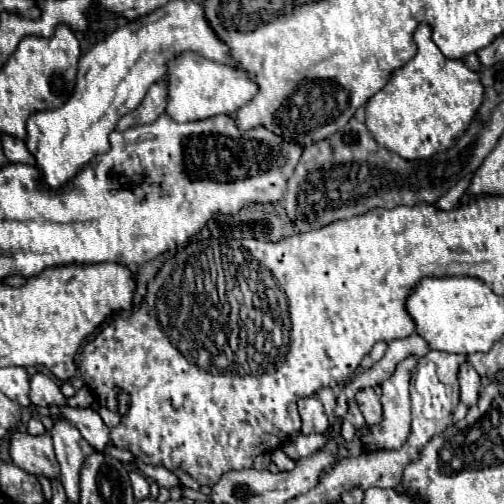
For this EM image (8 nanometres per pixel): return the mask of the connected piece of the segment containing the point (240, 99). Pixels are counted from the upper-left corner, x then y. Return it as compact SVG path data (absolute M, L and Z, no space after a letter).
M187 51L175 59L169 61L169 73L167 73L167 83L169 83L169 103L167 103L167 113L177 121L199 121L207 119L213 115L233 115L237 109L247 105L255 93L259 91L257 83L253 81L251 73L233 67L233 65L223 65L215 63L211 59L203 59L203 55Z

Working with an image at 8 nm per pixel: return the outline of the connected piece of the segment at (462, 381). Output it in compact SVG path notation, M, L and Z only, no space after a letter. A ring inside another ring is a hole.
M463 363L459 367L459 387L461 387L461 403L467 407L475 405L479 395L479 375L471 367L471 363Z

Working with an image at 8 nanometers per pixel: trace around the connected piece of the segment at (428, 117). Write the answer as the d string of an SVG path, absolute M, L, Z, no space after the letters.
M419 25L415 31L415 43L417 43L417 55L405 63L399 71L393 73L391 81L377 91L367 101L367 119L365 125L373 133L379 147L385 147L403 159L427 159L433 157L439 151L447 151L455 145L455 139L467 131L471 119L475 117L475 111L483 103L483 83L479 83L479 73L471 71L463 59L447 59L439 47L431 39L431 27Z

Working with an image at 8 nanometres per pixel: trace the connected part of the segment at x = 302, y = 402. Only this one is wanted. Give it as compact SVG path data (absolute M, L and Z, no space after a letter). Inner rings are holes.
M305 397L297 401L299 405L299 415L303 419L301 433L325 433L329 429L329 421L325 415L325 409L317 397Z

